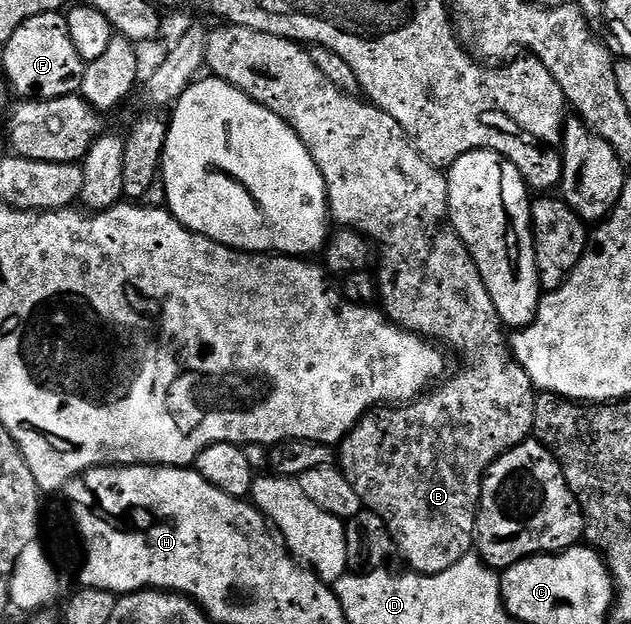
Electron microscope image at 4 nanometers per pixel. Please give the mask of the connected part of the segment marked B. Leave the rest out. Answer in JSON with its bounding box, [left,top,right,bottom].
[206,24,537,573]

